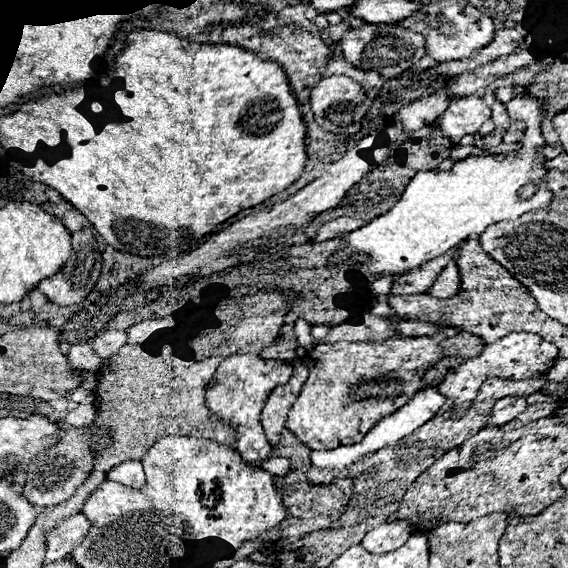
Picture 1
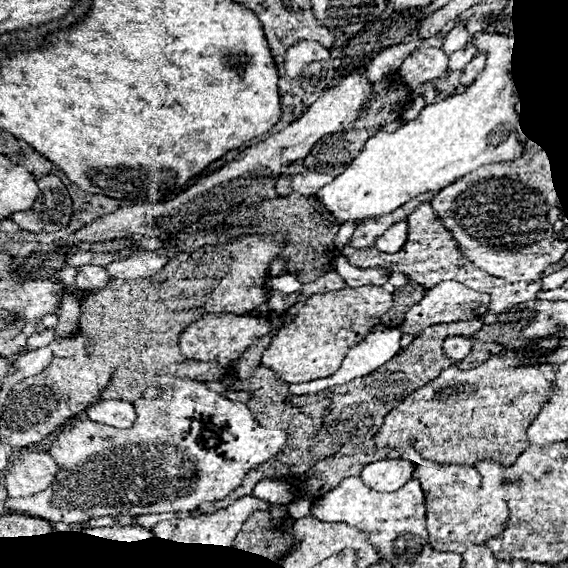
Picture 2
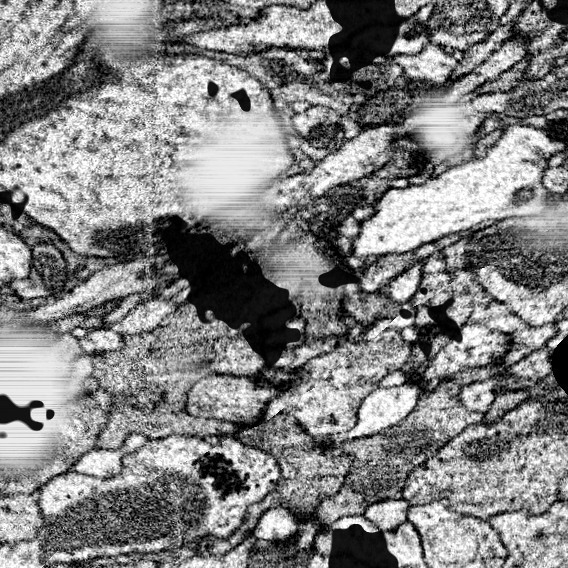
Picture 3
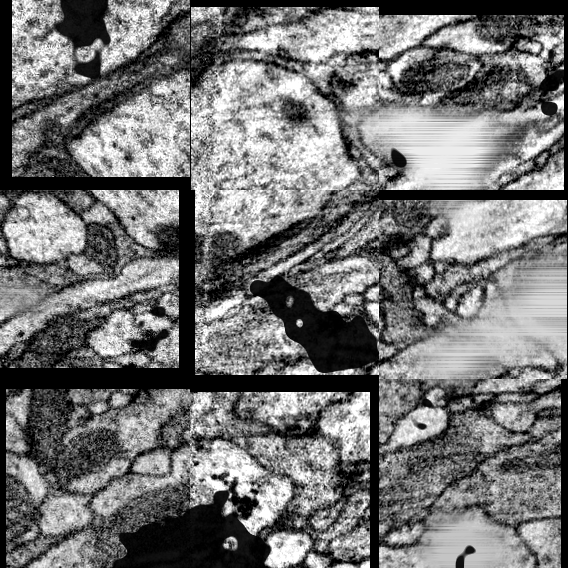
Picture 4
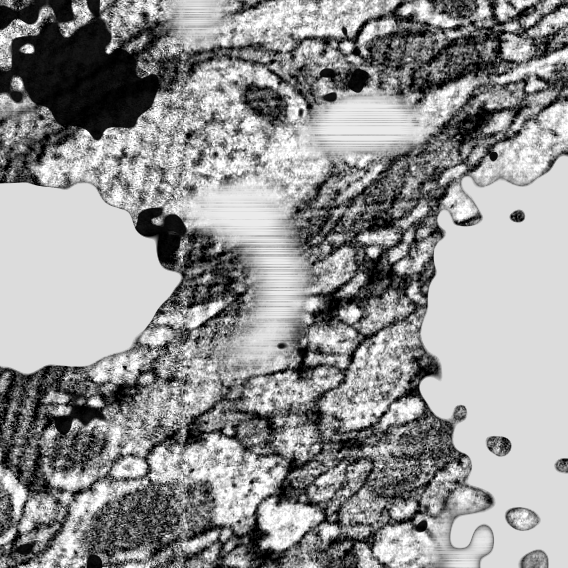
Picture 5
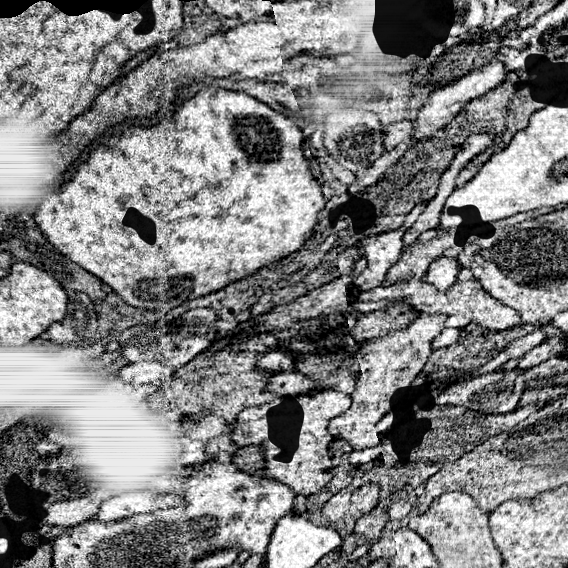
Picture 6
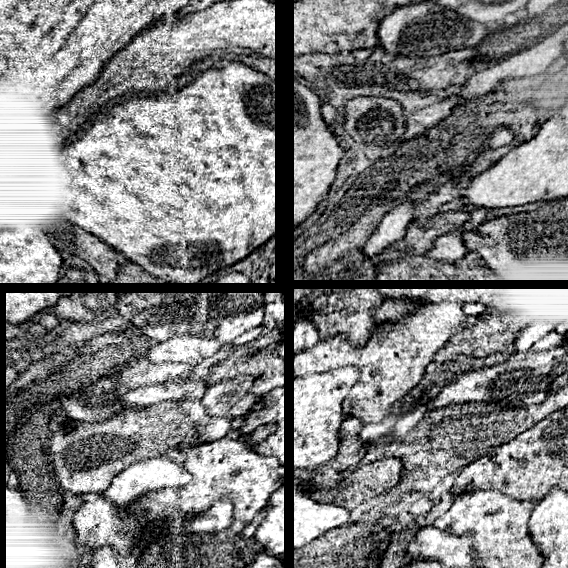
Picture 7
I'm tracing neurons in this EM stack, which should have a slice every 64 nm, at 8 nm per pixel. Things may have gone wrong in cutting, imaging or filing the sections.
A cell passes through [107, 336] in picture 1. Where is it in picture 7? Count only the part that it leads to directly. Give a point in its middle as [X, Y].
[179, 350]

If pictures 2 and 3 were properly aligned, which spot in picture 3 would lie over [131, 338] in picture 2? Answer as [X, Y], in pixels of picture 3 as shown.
[137, 399]

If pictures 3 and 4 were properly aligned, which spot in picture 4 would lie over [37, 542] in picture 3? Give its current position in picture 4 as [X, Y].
[88, 546]

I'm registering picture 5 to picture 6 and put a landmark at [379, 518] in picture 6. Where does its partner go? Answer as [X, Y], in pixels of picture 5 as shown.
[378, 494]

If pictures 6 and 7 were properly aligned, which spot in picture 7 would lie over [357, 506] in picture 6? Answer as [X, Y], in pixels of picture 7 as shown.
[366, 483]

